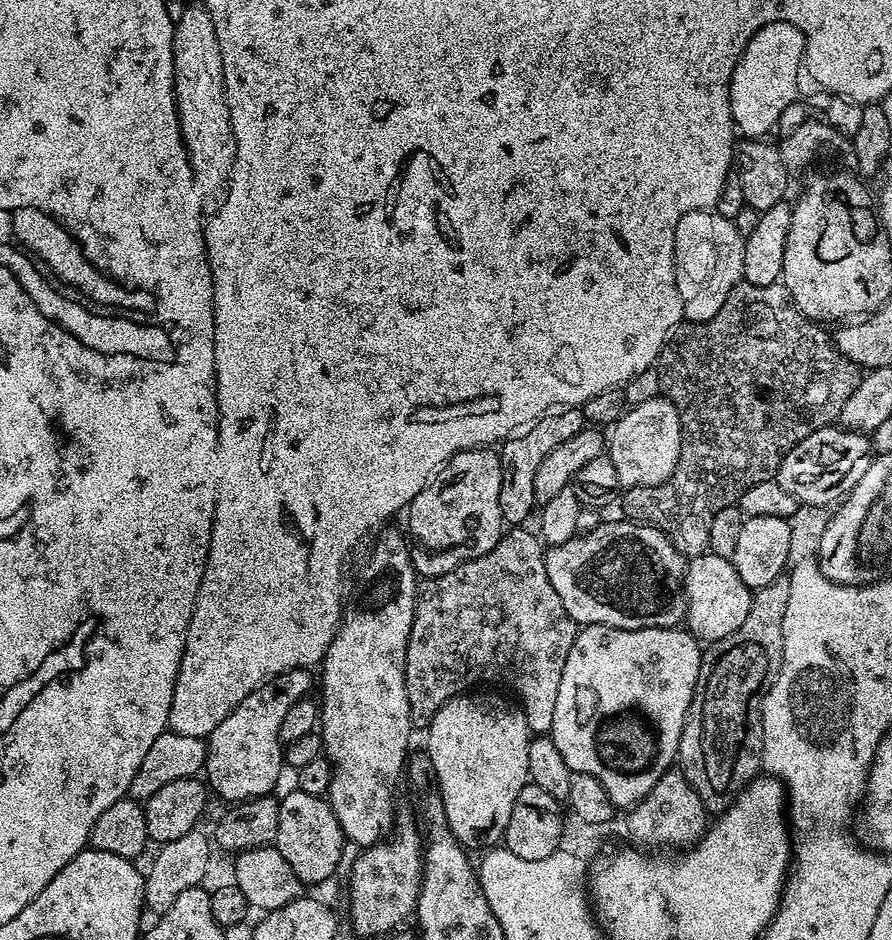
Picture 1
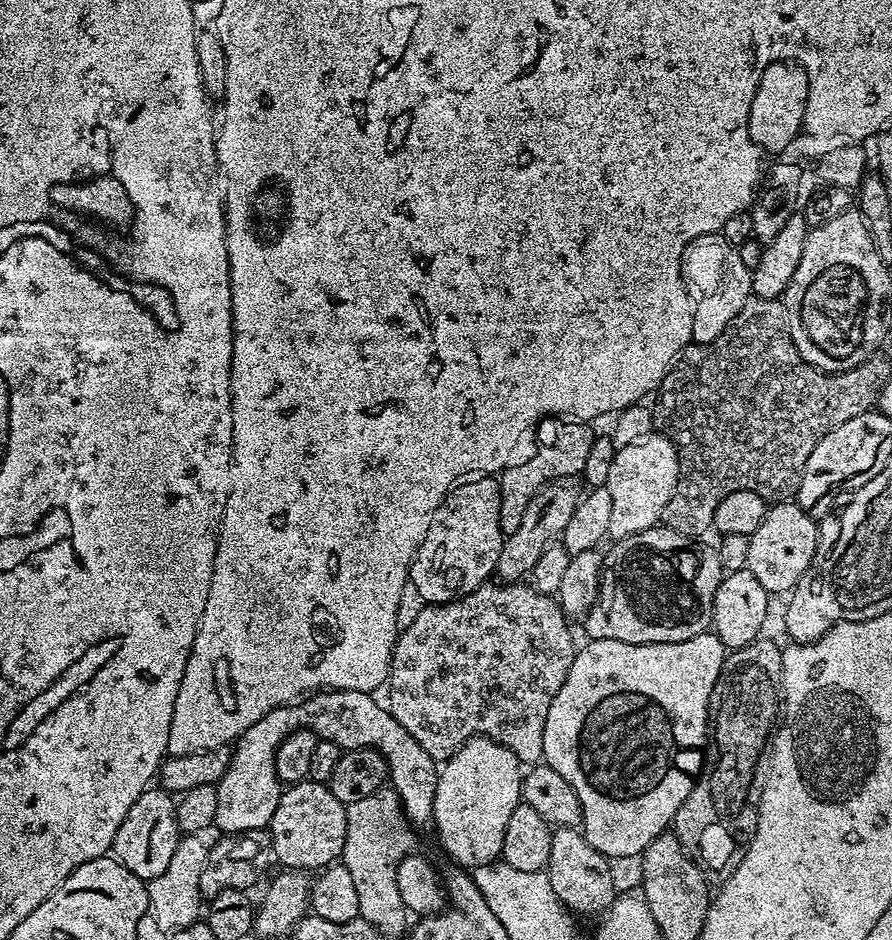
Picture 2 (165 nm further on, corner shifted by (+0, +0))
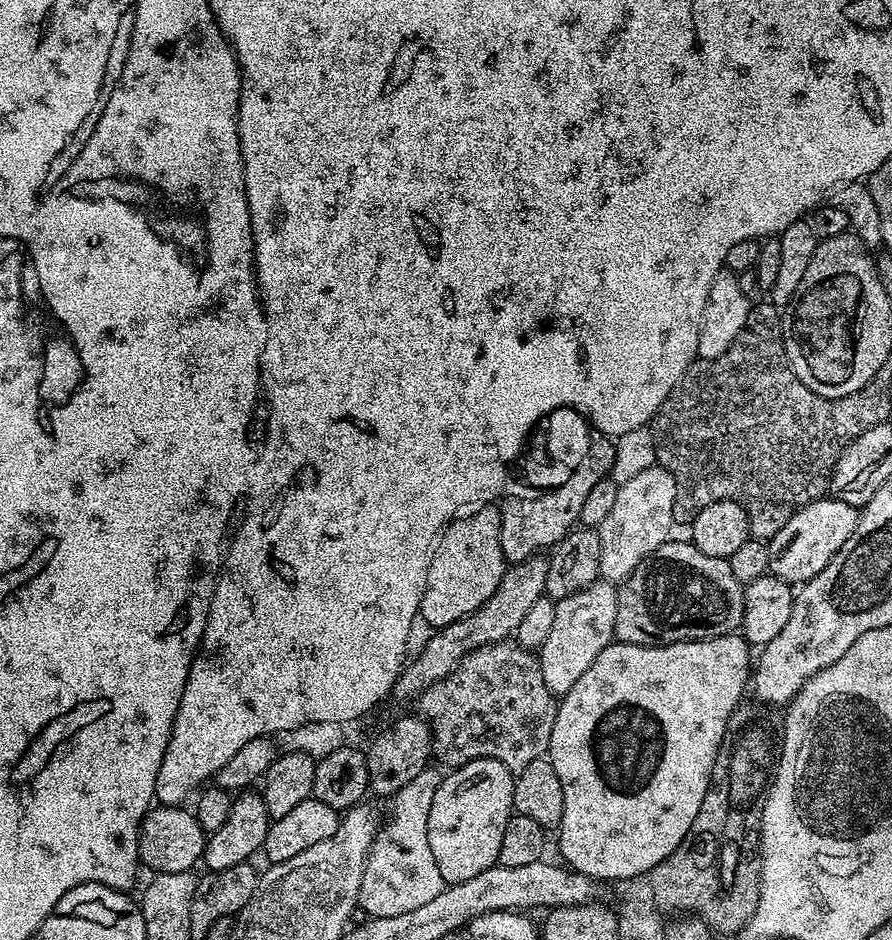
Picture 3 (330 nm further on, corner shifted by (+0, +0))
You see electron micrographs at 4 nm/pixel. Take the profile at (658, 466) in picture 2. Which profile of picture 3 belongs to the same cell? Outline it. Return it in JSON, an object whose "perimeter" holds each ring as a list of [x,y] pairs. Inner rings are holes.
{"perimeter":[[[653,466],[642,470],[642,474],[630,478],[630,482],[615,489],[616,497],[598,525],[600,553],[598,554],[599,575],[608,582],[627,580],[641,562],[655,556],[663,544],[669,543],[668,531],[674,528],[672,507],[676,497],[676,483],[666,469]]]}

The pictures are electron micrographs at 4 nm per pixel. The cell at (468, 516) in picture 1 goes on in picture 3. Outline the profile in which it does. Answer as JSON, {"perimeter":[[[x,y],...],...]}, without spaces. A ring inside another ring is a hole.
{"perimeter":[[[492,530],[489,536],[476,532],[469,538],[468,544],[464,544],[462,533],[452,531],[445,531],[440,537],[426,574],[418,616],[428,624],[441,623],[447,626],[453,620],[460,620],[478,610],[478,606],[485,604],[490,594],[498,590],[498,582],[502,582],[506,571],[499,531]]]}

